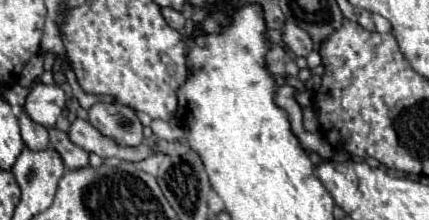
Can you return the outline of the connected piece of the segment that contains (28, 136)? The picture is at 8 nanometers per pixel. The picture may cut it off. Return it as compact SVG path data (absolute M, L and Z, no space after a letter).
M26 114L20 116L20 130L22 130L24 144L30 146L30 150L46 150L46 146L50 146L48 130L44 126L32 122Z

